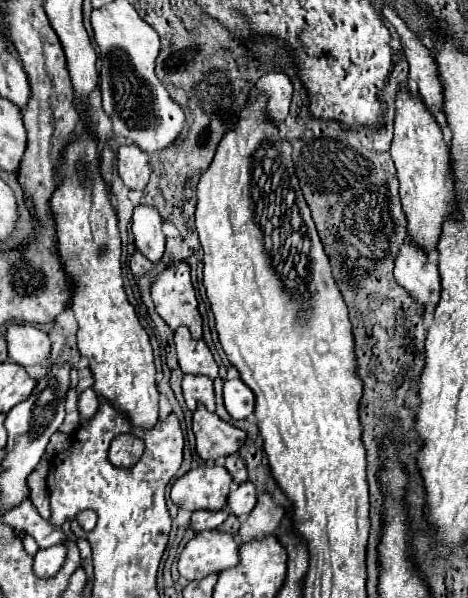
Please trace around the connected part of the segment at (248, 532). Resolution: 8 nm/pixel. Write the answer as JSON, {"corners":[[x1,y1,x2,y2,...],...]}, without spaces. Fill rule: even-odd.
{"corners":[[260,492,258,494,258,504,246,518,246,522,240,526,240,538,242,542,250,542,252,538,272,534,276,528,280,528,284,520,284,506,274,502,270,492]]}

